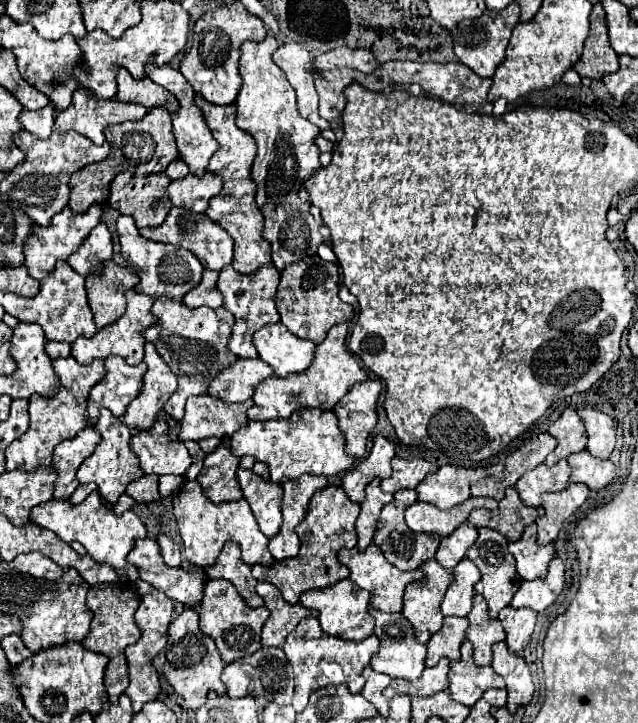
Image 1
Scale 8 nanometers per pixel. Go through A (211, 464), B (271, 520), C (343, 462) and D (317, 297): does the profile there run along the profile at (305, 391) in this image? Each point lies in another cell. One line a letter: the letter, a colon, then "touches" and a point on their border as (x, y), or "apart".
A: apart
B: apart
C: touches (291, 414)
D: touches (330, 329)

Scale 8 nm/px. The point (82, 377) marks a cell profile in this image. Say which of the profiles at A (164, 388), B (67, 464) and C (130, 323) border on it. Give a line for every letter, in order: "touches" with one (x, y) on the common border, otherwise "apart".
A: apart
B: touches (63, 440)
C: touches (86, 363)

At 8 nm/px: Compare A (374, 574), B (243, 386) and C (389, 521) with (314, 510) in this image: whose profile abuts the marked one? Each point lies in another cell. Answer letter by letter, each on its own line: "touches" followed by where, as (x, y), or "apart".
A: touches (341, 562)
B: apart
C: apart

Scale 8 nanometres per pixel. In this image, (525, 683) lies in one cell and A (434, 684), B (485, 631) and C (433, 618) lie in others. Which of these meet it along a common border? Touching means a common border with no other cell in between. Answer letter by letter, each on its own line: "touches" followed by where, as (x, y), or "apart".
A: apart
B: touches (492, 650)
C: apart

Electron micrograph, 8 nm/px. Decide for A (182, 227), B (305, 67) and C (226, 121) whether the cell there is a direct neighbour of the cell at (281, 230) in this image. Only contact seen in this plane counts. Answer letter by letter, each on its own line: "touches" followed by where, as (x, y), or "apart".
A: apart
B: touches (294, 92)
C: touches (253, 179)

